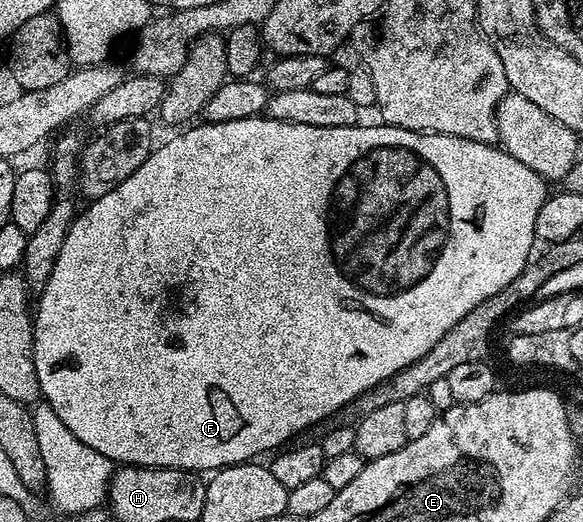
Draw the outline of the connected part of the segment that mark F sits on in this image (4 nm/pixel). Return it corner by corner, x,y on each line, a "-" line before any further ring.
261,115
261,116
259,116
259,117
247,117
247,118
246,118
246,119
234,119
234,120
233,120
233,121
209,121
209,122
207,122
207,123
199,123
199,124
200,124
200,125
196,125
196,124
193,124
193,125
192,125
192,126
191,126
191,127
188,127
188,128
185,128
185,129
184,129
184,130
183,130
183,131
180,131
180,132
184,132
184,131
185,131
185,133
180,133
180,134
178,134
178,135
177,135
177,137
172,137
172,138
170,138
170,139
169,139
169,141
164,141
164,142
162,142
162,143
161,143
161,145
160,145
160,142
159,142
159,144
157,144
157,145
156,145
156,146
155,146
155,148
153,148
153,150
152,150
152,152
151,152
151,153
150,153
150,155
149,155
149,157
148,157
148,158
147,158
147,159
146,159
146,161
145,161
145,162
144,162
144,163
142,163
142,165
141,165
141,166
140,166
140,167
138,167
138,169
137,169
137,170
136,170
136,171
134,171
134,173
133,173
133,174
132,174
132,175
130,175
130,177
129,177
129,178
128,178
128,179
126,179
126,181
125,181
125,182
122,182
122,183
119,183
119,185
118,185
118,187
116,187
116,188
115,188
115,189
113,189
113,190
112,190
112,191
110,191
110,193
109,193
109,194
108,194
108,195
104,195
104,196
103,196
103,197
102,197
102,198
98,198
98,200
97,200
97,201
93,201
93,202
91,202
91,204
89,204
89,205
88,205
88,206
87,206
87,207
88,207
88,208
89,208
89,209
88,209
88,210
86,210
86,211
85,211
85,213
84,213
84,210
83,210
83,212
81,212
81,213
80,213
80,214
79,214
79,216
77,216
77,218
76,218
76,220
75,220
75,221
73,221
73,223
72,223
72,226
71,226
71,227
70,227
70,231
69,231
69,232
68,232
68,234
67,234
67,235
66,235
66,243
62,243
62,251
58,251
58,263
54,263
54,271
50,271
50,279
49,279
49,280
48,280
48,281
47,281
47,282
46,282
46,284
45,284
45,285
44,285
44,288
43,288
43,289
41,289
41,290
39,290
39,293
38,293
38,297
40,297
40,306
38,306
38,307
37,307
37,309
36,309
36,306
35,306
35,309
34,309
34,324
33,324
33,326
32,326
32,350
33,350
33,351
34,351
34,367
35,367
35,368
36,368
36,370
37,370
37,371
38,371
38,383
39,383
39,384
40,384
40,396
41,396
41,398
43,398
43,400
44,400
44,401
45,401
45,402
46,402
46,403
47,403
47,404
48,404
48,406
49,406
49,407
51,407
51,409
52,409
52,410
53,410
53,411
54,411
54,415
58,415
58,419
62,419
62,423
66,423
66,427
70,427
70,435
74,435
74,436
76,436
76,437
77,437
77,438
78,438
78,439
82,439
82,443
86,443
86,447
94,447
94,451
98,451
98,455
106,455
106,459
110,459
110,460
111,460
111,461
112,461
112,462
113,462
113,463
115,463
115,464
116,464
116,465
117,465
117,466
120,466
120,467
123,467
123,466
125,466
125,465
142,465
142,466
144,466
144,468
146,468
146,469
186,469
186,470
189,470
189,471
205,471
205,470
204,470
204,469
208,469
208,470
207,470
207,471
215,471
215,470
217,470
217,469
224,469
224,468
226,468
226,467
227,467
227,466
228,466
228,465
242,465
242,464
245,464
245,463
248,463
248,462
251,462
251,461
252,461
252,460
253,460
253,459
256,459
256,458
259,458
259,457
256,457
256,456
258,456
258,455
259,455
259,453
264,453
264,452
266,452
266,451
267,451
267,449
272,449
272,450
271,450
271,451
276,451
276,450
279,450
279,449
280,449
280,448
281,448
281,447
284,447
284,446
287,446
287,445
288,445
288,444
289,444
289,442
291,442
291,441
292,441
292,440
293,440
293,438
295,438
295,437
296,437
296,436
297,436
297,435
299,435
299,433
300,433
300,432
302,432
302,430
303,430
303,429
311,429
311,428
313,428
313,427
316,427
316,426
319,426
319,425
320,425
320,424
321,424
321,423
323,423
323,421
324,421
324,420
326,420
326,419
327,419
327,417
328,417
328,416
329,416
329,415
330,415
330,414
332,414
332,413
333,413
333,412
334,412
334,411
338,411
338,410
339,410
339,409
341,409
341,408
342,408
342,407
343,407
343,405
345,405
345,404
346,404
346,403
350,403
350,402
351,402
351,401
353,401
353,400
354,400
354,399
355,399
355,397
357,397
357,396
358,396
358,395
362,395
362,391
366,391
366,390
367,390
367,389
369,389
369,388
370,388
370,387
374,387
374,386
375,386
375,385
377,385
377,384
378,384
378,383
382,383
382,382
383,382
383,381
384,381
384,380
385,380
385,379
386,379
386,378
387,378
387,377
389,377
389,376
390,376
390,375
394,375
394,374
395,374
395,373
397,373
397,372
398,372
398,371
402,371
402,367
406,367
406,366
407,366
407,365
409,365
409,364
410,364
410,363
414,363
414,362
415,362
415,361
417,361
417,360
418,360
418,359
422,359
422,355
426,355
426,351
430,351
430,347
434,347
434,343
438,343
438,339
442,339
442,335
446,335
446,331
450,331
450,327
454,327
454,323
458,323
458,319
462,319
462,315
470,315
470,311
474,311
474,307
478,307
478,303
482,303
482,302
483,302
483,301
485,301
485,300
486,300
486,299
490,299
490,295
498,295
498,291
502,291
502,287
506,287
506,283
510,283
510,279
514,279
514,278
515,278
515,277
516,277
516,276
518,276
518,274
519,274
519,273
520,273
520,272
522,272
522,271
523,271
523,270
524,270
524,266
525,266
525,265
527,265
527,264
528,264
528,262
529,262
529,260
530,260
530,258
531,258
531,257
532,257
532,256
533,256
533,253
532,253
532,245
533,245
533,246
535,246
535,245
536,245
536,244
537,244
537,240
536,240
536,224
537,224
537,223
538,223
538,211
542,211
542,203
543,203
543,202
544,202
544,201
545,201
545,199
546,199
546,198
548,198
548,196
550,196
550,185
549,185
549,182
547,182
547,181
545,181
545,180
544,180
544,178
543,178
543,177
539,177
539,176
538,176
538,174
537,174
537,173
535,173
535,172
534,172
534,171
530,171
530,167
526,167
526,163
518,163
518,159
514,159
514,158
513,158
513,157
512,157
512,156
511,156
511,155
510,155
510,154
508,154
508,152
507,152
507,151
505,151
505,150
504,150
504,149
503,149
503,148
500,148
500,147
497,147
497,146
496,146
496,145
495,145
495,144
491,144
491,145
487,145
487,144
486,144
486,143
482,143
482,142
481,142
481,141
471,141
471,140
470,140
470,139
462,139
462,138
461,138
461,137
455,137
455,136
454,136
454,135
442,135
442,134
441,134
441,133
419,133
419,132
418,132
418,131
410,131
410,130
409,130
409,129
403,129
403,128
402,128
402,127
398,127
398,126
397,126
397,125
385,125
385,124
383,124
383,123
375,123
375,124
376,124
376,125
364,125
364,124
365,124
365,123
357,123
357,124
354,124
354,125
351,125
351,126
350,126
350,127
306,127
306,126
305,126
305,125
303,125
303,124
302,124
302,123
282,123
282,122
281,122
281,121
275,121
275,120
274,120
274,119
270,119
270,118
269,118
269,117
267,117
267,116
266,116
266,115

